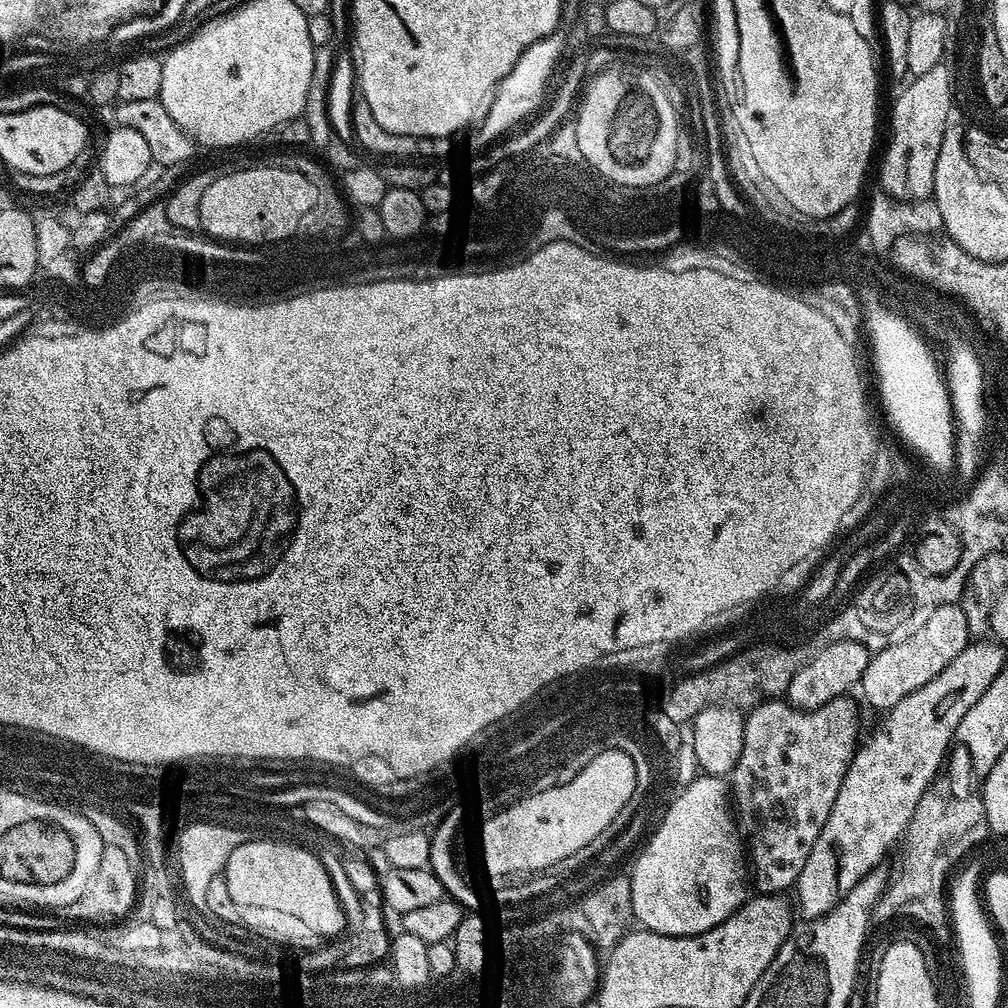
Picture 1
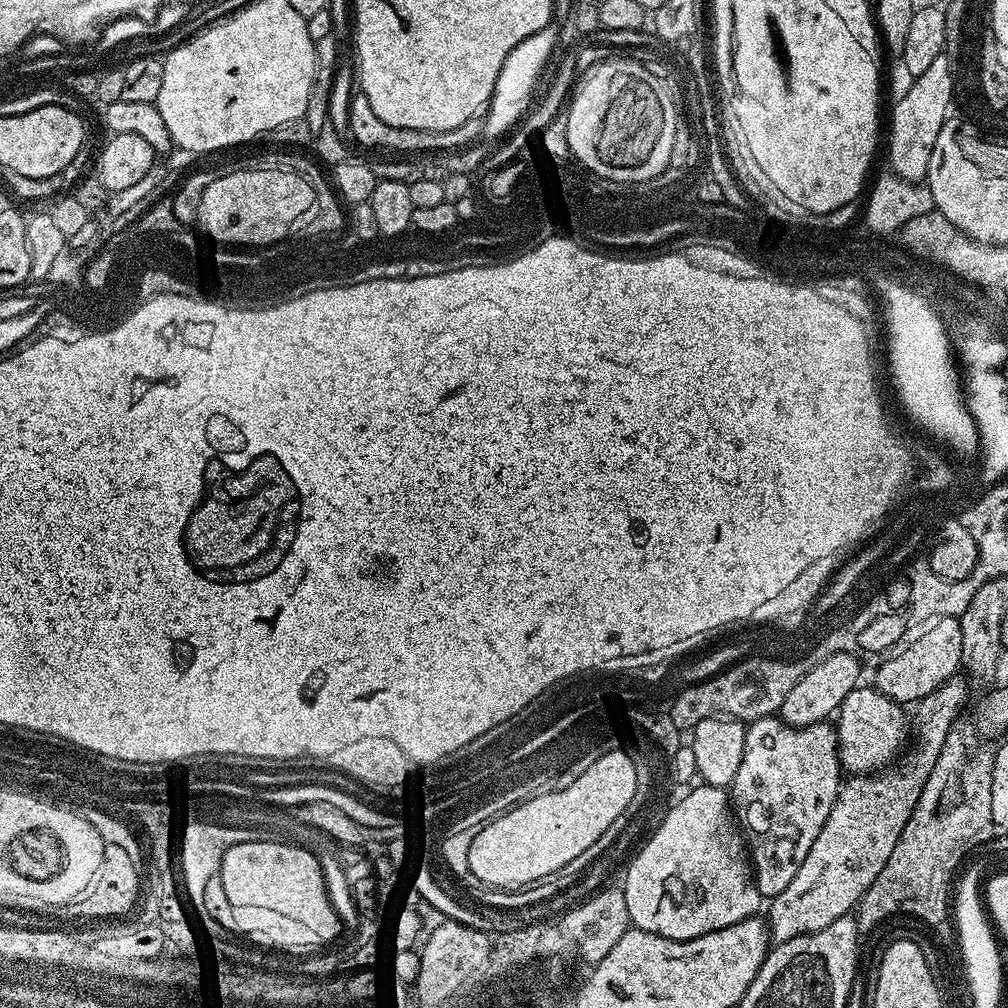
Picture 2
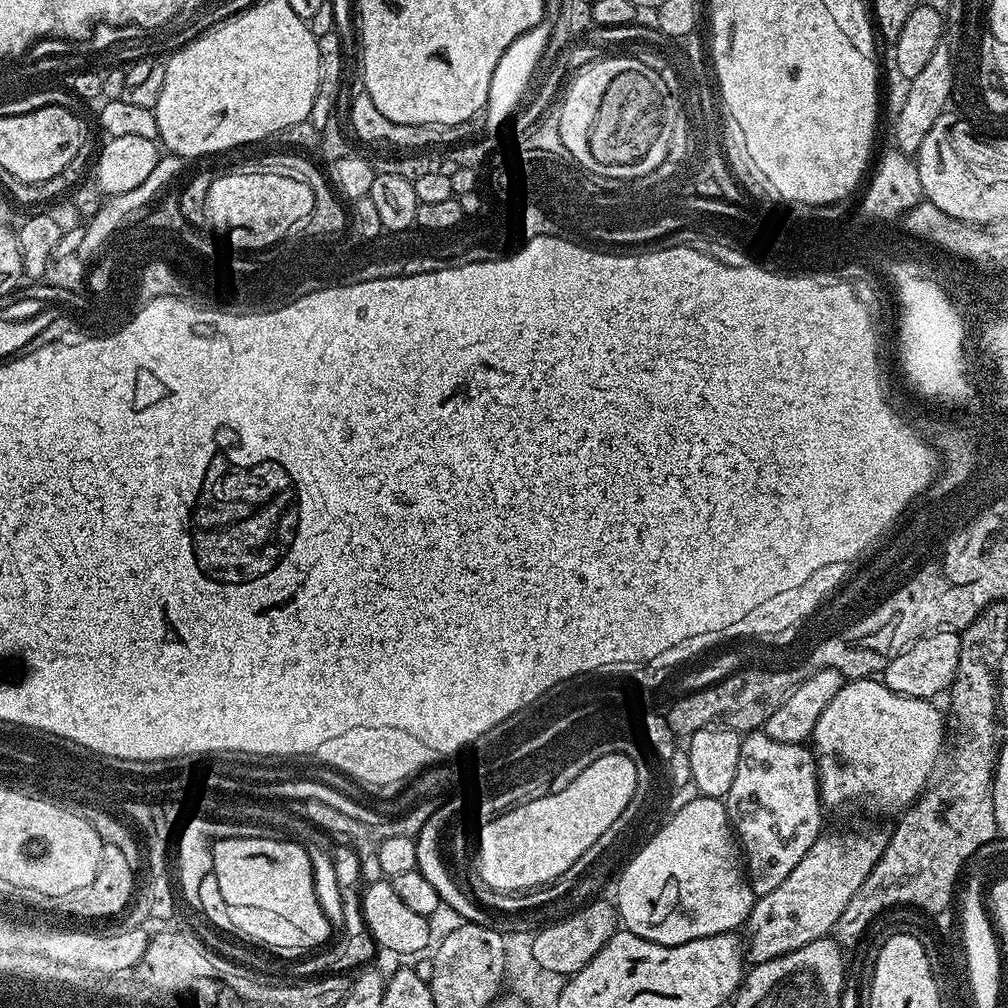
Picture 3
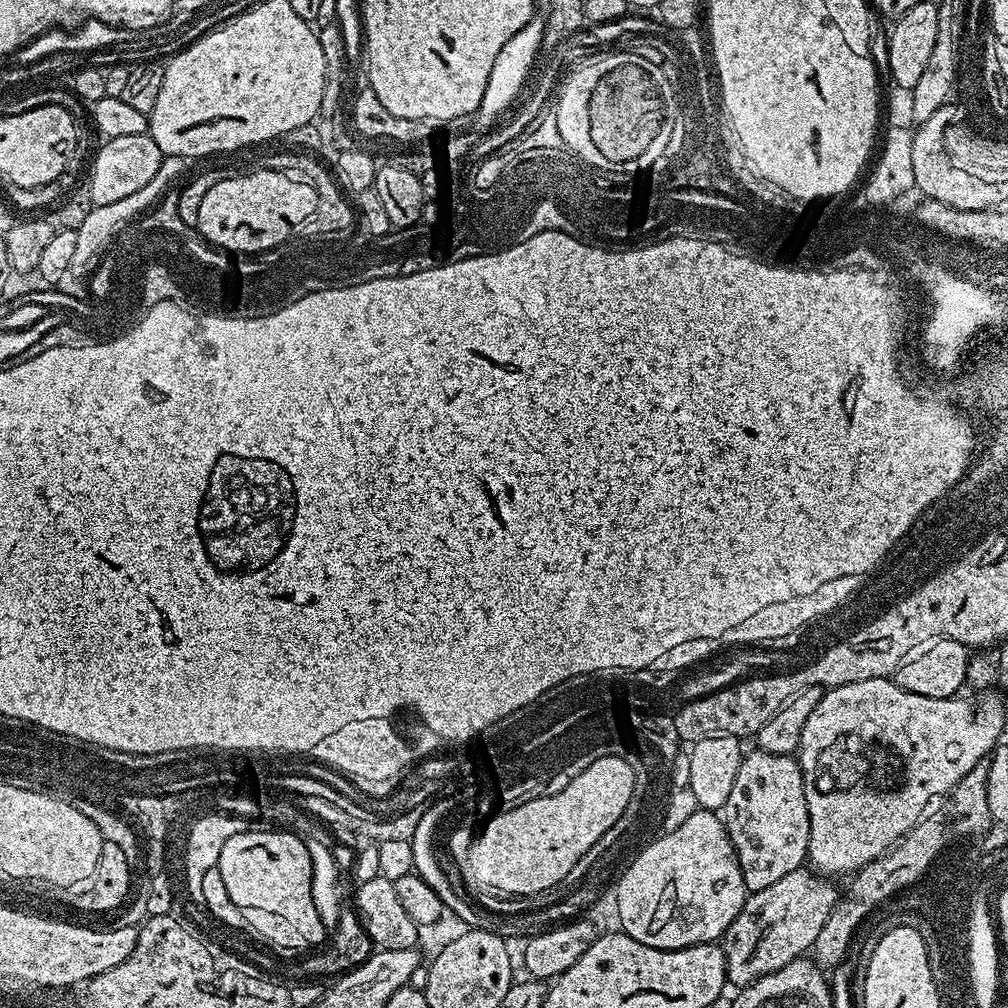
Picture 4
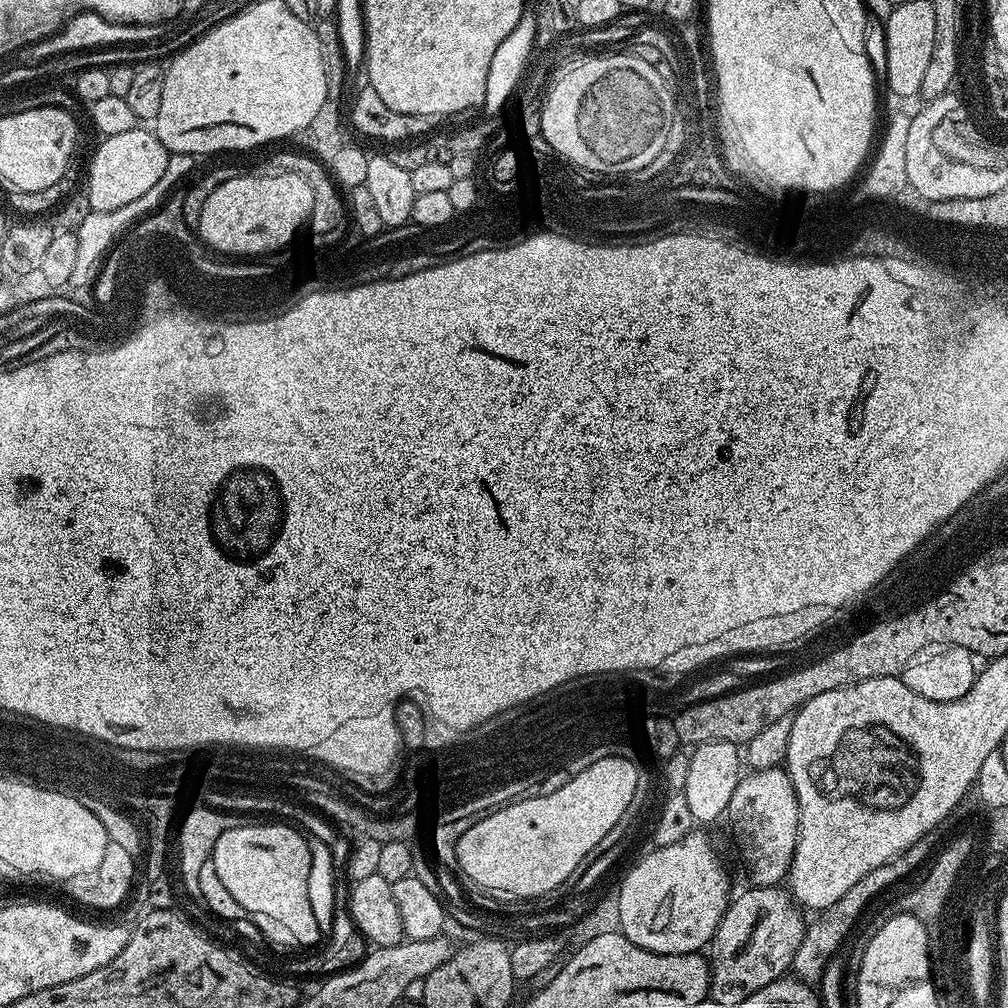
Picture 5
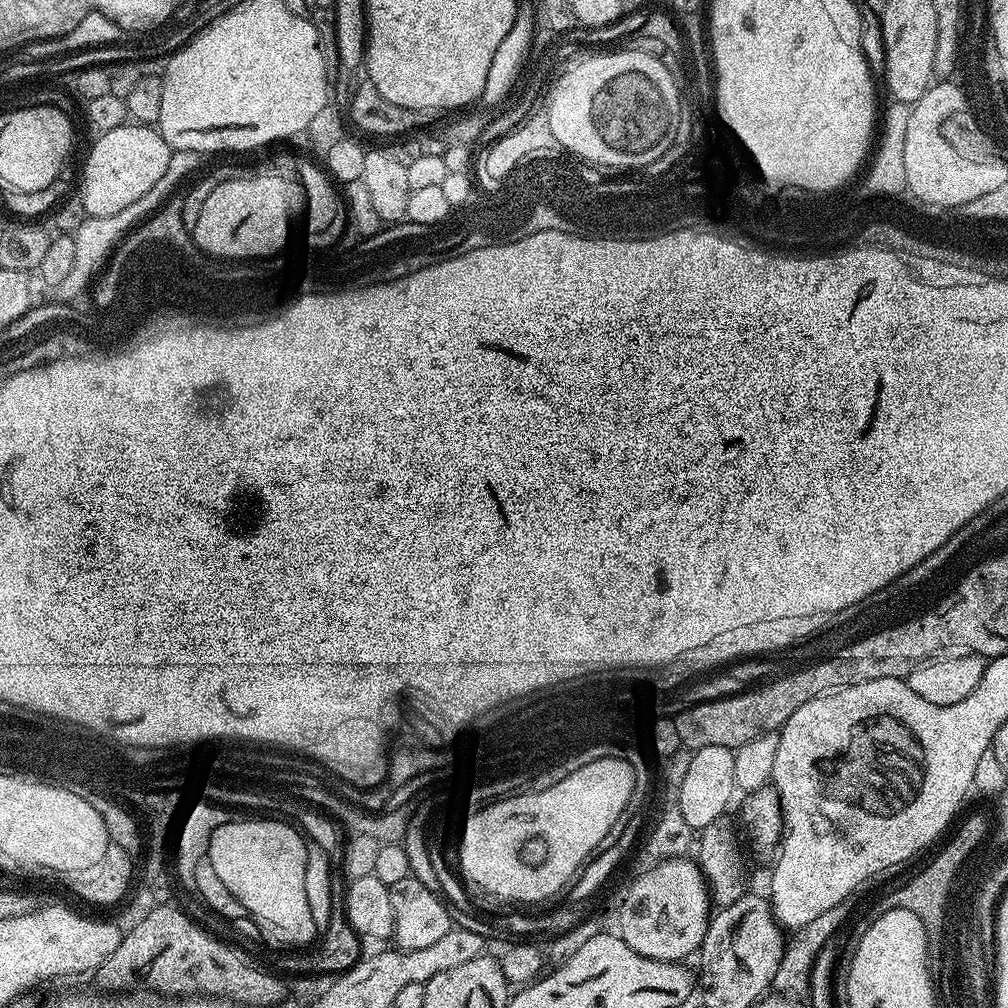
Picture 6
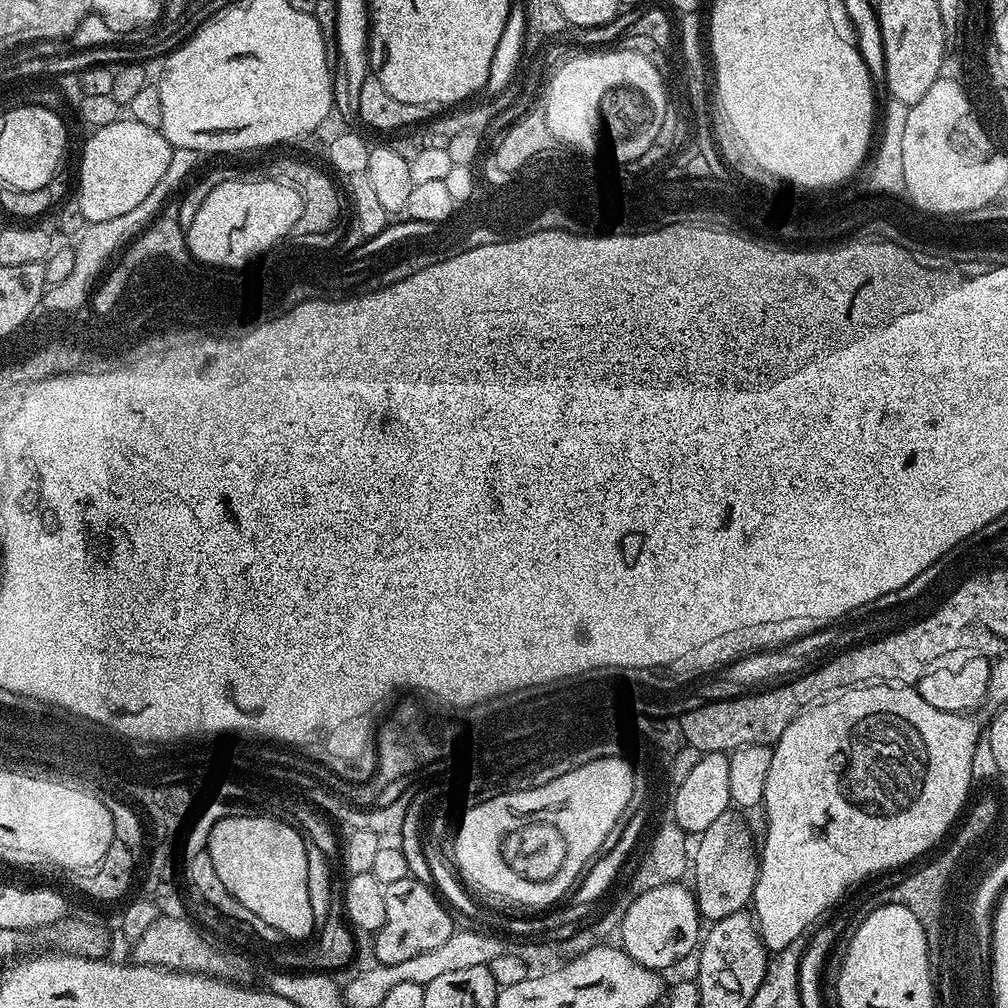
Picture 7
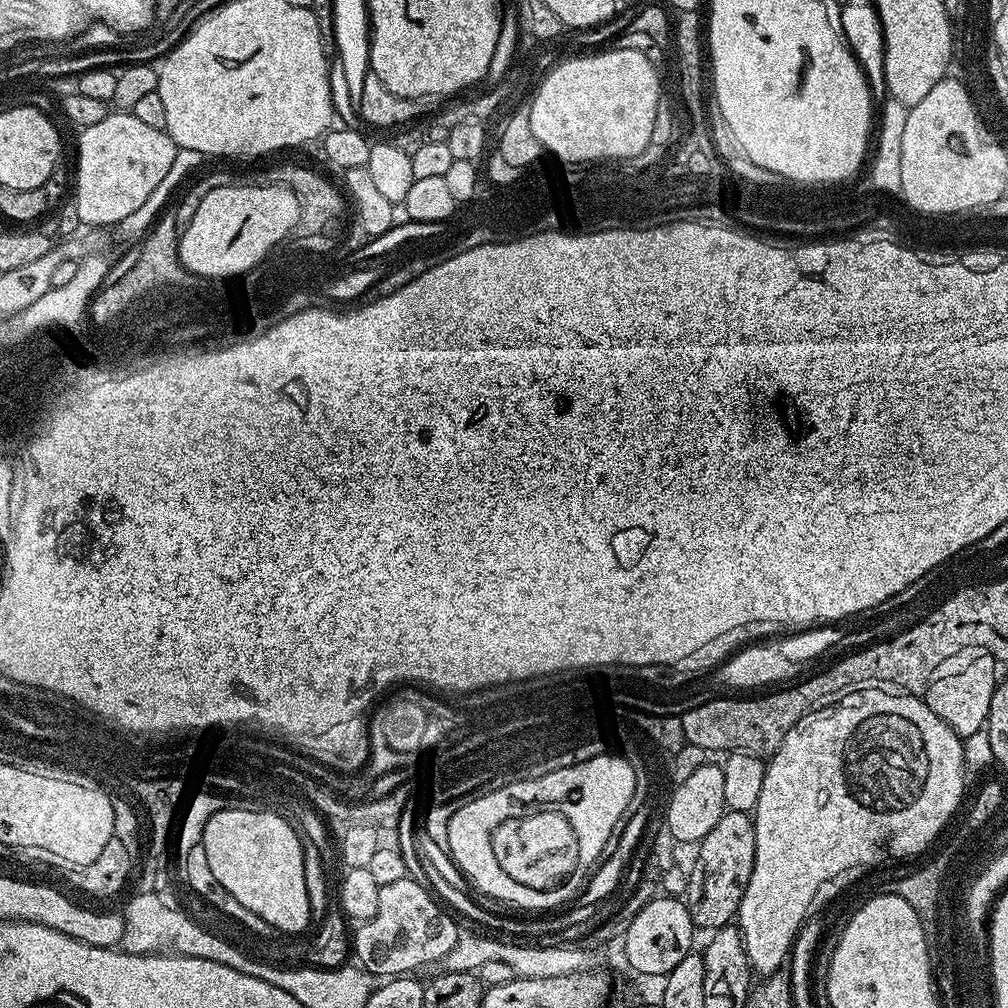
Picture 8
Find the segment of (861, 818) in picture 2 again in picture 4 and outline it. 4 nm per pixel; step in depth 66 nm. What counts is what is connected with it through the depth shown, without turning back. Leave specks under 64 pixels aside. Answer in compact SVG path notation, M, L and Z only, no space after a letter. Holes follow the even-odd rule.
M807 867L786 874L786 878L778 878L774 886L766 886L766 890L751 893L744 901L742 910L738 910L738 918L730 922L722 937L722 947L728 971L727 983L736 984L737 989L746 988L758 978L770 974L774 970L782 970L790 962L801 959L813 946L822 926L826 926L826 918L834 910L838 892L831 888L827 879L821 878L815 871Z

